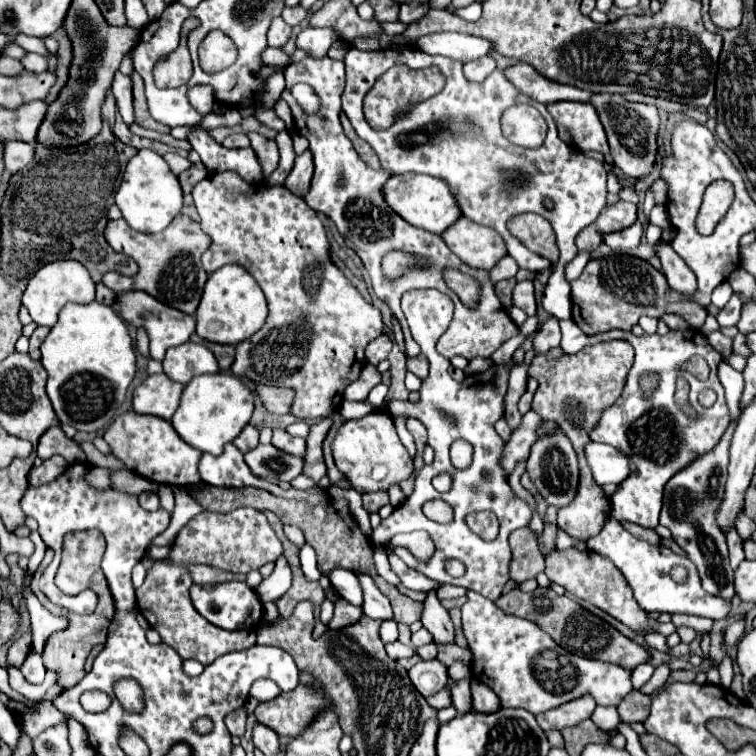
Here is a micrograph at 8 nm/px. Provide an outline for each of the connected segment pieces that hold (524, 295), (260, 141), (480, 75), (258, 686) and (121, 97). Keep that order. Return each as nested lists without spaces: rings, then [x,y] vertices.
[[[531,280],[517,282],[517,286],[513,288],[513,306],[519,306],[529,316],[535,314],[537,306],[535,306],[535,294],[533,294],[533,282]]]
[[[249,132],[247,138],[251,140],[251,148],[257,152],[259,164],[263,168],[263,176],[267,178],[277,168],[277,162],[279,162],[277,144],[275,144],[275,140],[267,140],[265,136],[261,136],[257,132]]]
[[[483,56],[475,62],[467,62],[463,64],[463,74],[467,80],[473,80],[473,82],[481,82],[485,80],[485,76],[489,76],[491,72],[495,70],[495,60],[491,56]]]
[[[261,678],[261,680],[253,682],[249,692],[253,692],[255,700],[263,700],[263,698],[275,698],[281,692],[281,688],[277,686],[277,682],[273,682],[269,678]]]
[[[117,72],[115,74],[115,80],[113,80],[113,96],[117,100],[117,108],[125,120],[125,124],[131,124],[133,122],[133,94],[131,94],[131,78],[125,76],[123,72]]]

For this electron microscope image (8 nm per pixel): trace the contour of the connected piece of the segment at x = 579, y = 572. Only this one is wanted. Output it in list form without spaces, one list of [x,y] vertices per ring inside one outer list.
[[[569,548],[565,552],[553,550],[545,558],[545,574],[555,584],[563,586],[571,596],[583,598],[583,600],[599,606],[601,610],[605,610],[613,618],[621,620],[623,624],[627,624],[635,632],[639,632],[639,630],[651,630],[651,632],[659,632],[663,636],[669,636],[671,632],[675,632],[675,626],[673,624],[671,626],[669,624],[661,624],[659,620],[649,618],[649,614],[639,608],[639,604],[637,604],[637,600],[633,596],[633,590],[627,584],[627,580],[611,564],[611,560],[607,560],[607,558],[599,556],[599,554],[593,554],[593,552],[577,552],[575,548]]]

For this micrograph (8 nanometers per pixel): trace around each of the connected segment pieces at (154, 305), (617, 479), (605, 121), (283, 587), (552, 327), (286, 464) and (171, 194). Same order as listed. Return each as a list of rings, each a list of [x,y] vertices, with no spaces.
[[[129,290],[129,292],[119,292],[117,298],[115,298],[115,310],[117,314],[127,322],[131,324],[135,330],[143,328],[149,336],[149,342],[151,342],[151,358],[153,360],[163,360],[167,348],[171,346],[179,346],[183,342],[189,340],[189,336],[195,332],[195,318],[185,314],[185,312],[179,312],[163,302],[159,302],[157,298],[149,296],[147,292],[141,292],[141,290]]]
[[[589,442],[585,458],[597,484],[621,484],[629,476],[629,458],[613,446]]]
[[[593,94],[591,100],[593,108],[597,110],[601,124],[607,132],[607,140],[611,146],[611,156],[615,166],[625,174],[625,176],[645,176],[653,168],[655,152],[657,152],[657,130],[659,130],[659,114],[655,106],[649,104],[637,104],[637,102],[627,102],[623,96],[617,94]]]
[[[283,556],[277,558],[275,562],[275,570],[269,578],[265,578],[259,586],[257,586],[257,596],[263,602],[275,602],[279,600],[292,584],[292,571],[287,564],[287,560]]]
[[[549,318],[539,330],[537,330],[537,336],[533,338],[533,350],[535,354],[543,354],[551,348],[555,348],[561,340],[561,332],[559,332],[559,320],[557,318]]]
[[[259,444],[257,448],[249,450],[245,454],[245,462],[255,476],[269,482],[281,482],[283,478],[285,482],[291,482],[303,470],[303,458],[285,454],[271,444]]]
[[[143,148],[127,162],[121,186],[115,194],[115,204],[123,212],[123,218],[127,220],[127,224],[135,228],[137,232],[161,232],[163,228],[169,226],[173,216],[181,210],[183,192],[181,192],[177,176],[165,164],[163,156]]]

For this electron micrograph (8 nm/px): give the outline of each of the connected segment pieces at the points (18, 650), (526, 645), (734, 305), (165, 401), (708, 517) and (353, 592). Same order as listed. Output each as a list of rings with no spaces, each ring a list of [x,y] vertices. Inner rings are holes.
[[[29,628],[25,633],[21,634],[21,636],[14,641],[13,646],[9,648],[9,654],[7,654],[7,668],[11,668],[11,666],[19,668],[19,666],[23,664],[25,654],[27,654],[27,650],[30,650],[31,643],[32,632],[31,628]]]
[[[473,590],[467,592],[467,602],[461,606],[461,612],[463,612],[463,634],[473,654],[473,664],[471,664],[475,666],[473,674],[499,696],[505,708],[523,706],[531,714],[541,714],[561,704],[567,704],[569,700],[581,698],[585,694],[591,694],[595,702],[601,706],[617,706],[633,690],[629,680],[629,670],[623,670],[615,664],[589,660],[589,658],[581,658],[571,652],[565,652],[561,646],[553,642],[553,638],[549,638],[541,628],[537,628],[537,624],[533,624],[531,620],[501,612],[501,608],[497,608],[495,602],[487,600],[485,596]]]
[[[737,294],[731,296],[731,300],[725,304],[725,308],[721,308],[721,312],[717,314],[717,322],[720,327],[737,325],[741,316],[741,298],[737,298]]]
[[[165,374],[147,376],[133,392],[133,410],[171,420],[179,406],[181,392],[183,386],[169,380]]]
[[[737,420],[729,424],[717,448],[697,456],[693,464],[687,464],[677,472],[667,484],[663,494],[663,510],[661,524],[667,526],[673,534],[673,540],[687,552],[689,560],[697,566],[701,584],[711,596],[721,596],[723,600],[733,600],[733,570],[727,558],[725,536],[721,534],[715,522],[715,510],[723,498],[723,488],[727,480],[727,462],[729,462],[729,440],[737,428]]]
[[[333,568],[327,574],[333,590],[343,596],[347,602],[351,602],[353,606],[361,606],[363,604],[363,594],[361,594],[361,586],[357,582],[355,572],[345,570],[345,568]]]

